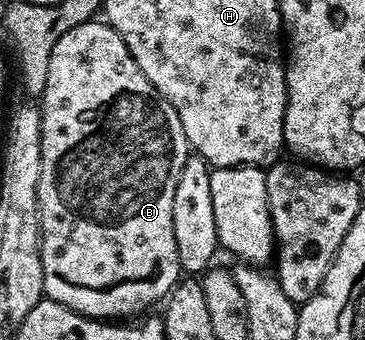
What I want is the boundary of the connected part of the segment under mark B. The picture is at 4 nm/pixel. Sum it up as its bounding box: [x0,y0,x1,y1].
[35,20,189,320]

